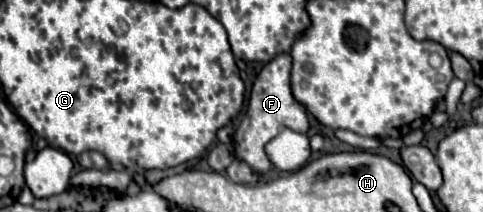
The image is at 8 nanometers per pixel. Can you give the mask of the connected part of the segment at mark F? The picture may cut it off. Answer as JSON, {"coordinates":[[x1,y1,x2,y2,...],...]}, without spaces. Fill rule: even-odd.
{"coordinates":[[282,53,278,57,274,57,268,65,264,65,264,69,260,71,260,75,256,77,252,91,250,91,250,101,248,101,248,109,233,135,234,153,238,159,246,161,256,173,268,173,270,169,274,169,272,161,266,155,266,143,270,139,274,139,282,127,288,129,296,129,306,133,308,131,308,115,306,115,306,107,302,103,298,103,292,95,292,87,290,87,290,67,292,67,292,57,288,53]]}

